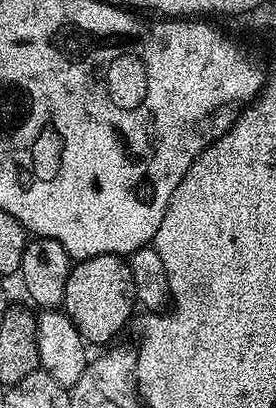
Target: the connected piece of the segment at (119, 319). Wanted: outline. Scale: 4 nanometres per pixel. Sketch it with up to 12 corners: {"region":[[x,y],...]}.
{"region":[[121,256],[78,261],[61,308],[88,345],[110,345],[137,308]]}

